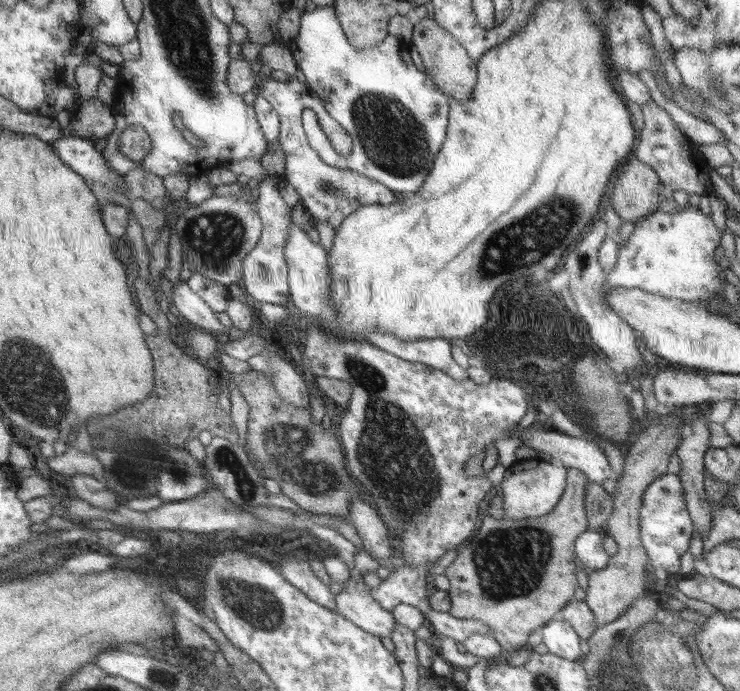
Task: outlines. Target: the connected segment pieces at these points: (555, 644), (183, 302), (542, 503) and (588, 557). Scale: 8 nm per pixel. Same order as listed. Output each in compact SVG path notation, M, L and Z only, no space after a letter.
M557 618L546 623L539 635L540 640L548 647L548 653L577 662L583 659L584 654L580 648L581 638L566 620Z
M180 280L176 284L172 300L174 300L176 310L178 310L180 316L194 327L210 333L230 335L230 340L237 337L232 329L226 328L220 323L214 310L186 282Z
M540 458L515 462L506 469L500 485L502 487L502 499L506 518L523 519L539 517L554 510L558 504L564 488L566 488L566 475L568 469L561 463L548 463Z
M588 528L588 532L584 532L576 539L576 556L586 564L589 573L602 570L608 564L609 556L604 550L604 536L602 528Z

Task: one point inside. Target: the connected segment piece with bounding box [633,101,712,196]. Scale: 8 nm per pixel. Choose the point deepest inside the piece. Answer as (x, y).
(677, 159)

